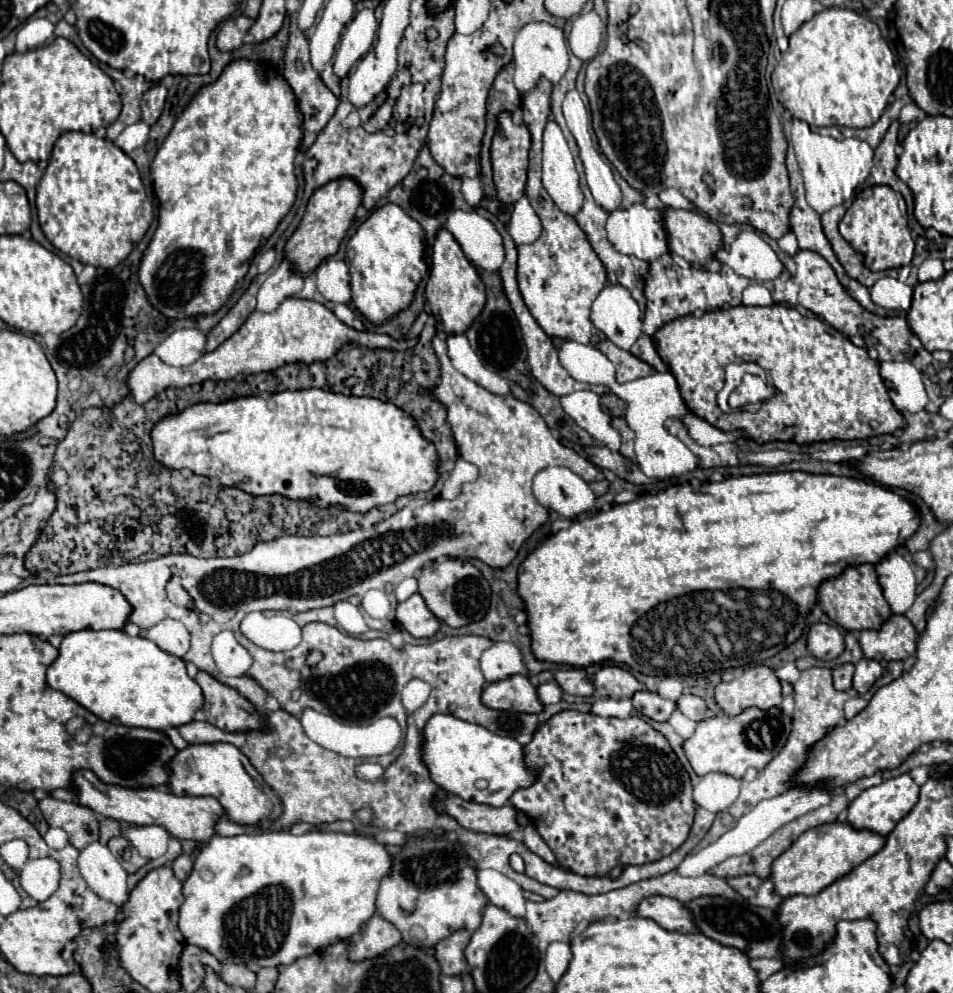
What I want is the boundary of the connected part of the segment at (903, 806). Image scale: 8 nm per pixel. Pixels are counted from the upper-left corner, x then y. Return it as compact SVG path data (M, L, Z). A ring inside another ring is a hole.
M901 774L895 778L889 778L885 782L881 782L879 786L867 788L863 790L847 808L849 816L847 822L855 828L865 828L865 830L873 830L879 832L883 836L887 836L901 818L905 818L905 814L909 814L909 810L913 810L913 806L917 804L919 798L919 786L913 782L913 778L909 774Z

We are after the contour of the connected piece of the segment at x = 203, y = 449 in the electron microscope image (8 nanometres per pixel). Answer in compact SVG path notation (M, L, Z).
M317 388L245 396L221 404L201 402L157 422L153 452L157 462L167 468L187 468L255 496L281 494L291 500L315 500L317 506L339 504L353 512L367 512L403 494L427 492L437 482L435 446L423 438L417 422L407 412L377 398L343 396Z

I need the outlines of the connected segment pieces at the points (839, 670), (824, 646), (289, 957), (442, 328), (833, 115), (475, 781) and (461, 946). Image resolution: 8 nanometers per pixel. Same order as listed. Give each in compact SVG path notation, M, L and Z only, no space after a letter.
M841 664L833 670L833 686L837 690L851 690L851 678L853 678L853 664Z
M815 624L809 630L807 648L813 656L817 656L821 660L833 660L833 658L841 656L845 650L843 632L831 624Z
M285 830L279 832L259 832L259 834L241 834L241 836L213 836L209 844L205 844L195 860L191 876L183 882L183 896L185 902L179 908L179 930L185 936L189 944L195 944L207 952L211 952L219 962L233 962L233 964L247 964L251 968L263 968L263 966L281 966L295 962L297 958L305 954L313 954L313 950L325 948L333 942L351 938L361 930L361 926L375 914L375 896L379 890L379 882L385 876L391 876L393 872L393 858L385 844L377 842L371 836L361 834L345 834L345 832L305 832L305 834L291 834Z
M445 228L437 232L433 244L433 264L425 286L425 294L431 306L431 314L435 316L437 330L445 336L463 334L469 328L469 322L473 322L473 318L477 318L477 314L481 312L481 306L485 306L485 284L477 268L467 260L459 242Z
M825 8L825 10L821 10L819 14L815 14L811 20L807 20L797 32L793 32L793 34L789 36L789 48L787 48L787 52L783 54L783 58L779 60L779 64L775 66L775 70L773 70L773 74L771 74L771 82L773 82L773 90L775 90L775 94L777 94L777 100L779 100L795 118L801 118L801 120L807 122L809 126L835 126L835 122L837 122L837 124L849 126L849 128L867 128L867 126L873 126L873 124L879 120L879 116L883 114L883 110L885 110L885 106L887 106L887 102L889 102L889 96L893 94L893 90L895 90L897 84L899 84L899 72L897 72L897 68L895 68L895 56L893 56L889 44L885 42L885 38L881 36L881 32L879 32L879 28L877 28L877 24L875 24L873 20L869 20L867 16L863 16L863 14L855 12L855 10L849 10L849 8Z
M433 714L429 718L423 728L421 760L439 788L463 800L487 806L505 806L517 788L535 782L535 776L523 764L523 746L515 738L493 734L453 714Z
M457 930L451 936L443 938L435 950L437 950L437 960L441 962L441 970L447 976L463 976L467 972L467 962L465 962L465 948L471 940L469 930Z

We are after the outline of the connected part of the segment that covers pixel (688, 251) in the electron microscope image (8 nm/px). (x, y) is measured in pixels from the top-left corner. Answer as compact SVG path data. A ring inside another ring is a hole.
M665 208L663 222L669 250L691 264L707 264L721 246L717 224L693 210Z

